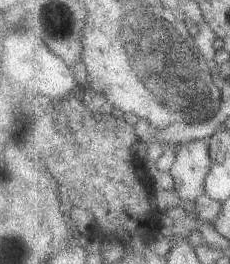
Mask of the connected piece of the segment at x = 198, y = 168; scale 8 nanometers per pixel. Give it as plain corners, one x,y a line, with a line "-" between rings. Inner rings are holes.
192,140
176,146
176,160
172,175
176,182
176,196
196,201
206,194
206,180
212,172
212,157
209,142

